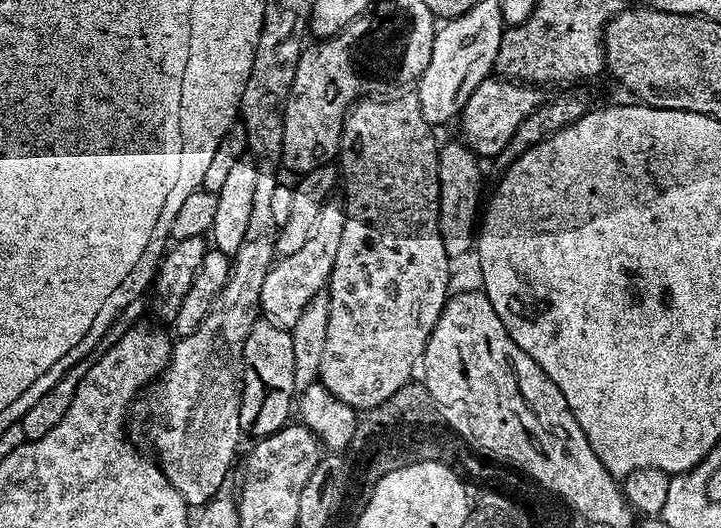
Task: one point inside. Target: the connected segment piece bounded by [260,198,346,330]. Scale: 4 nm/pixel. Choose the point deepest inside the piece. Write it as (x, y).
(293, 280)

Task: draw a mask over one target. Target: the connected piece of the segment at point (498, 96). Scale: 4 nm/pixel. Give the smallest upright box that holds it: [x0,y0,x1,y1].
[458,78,542,158]

